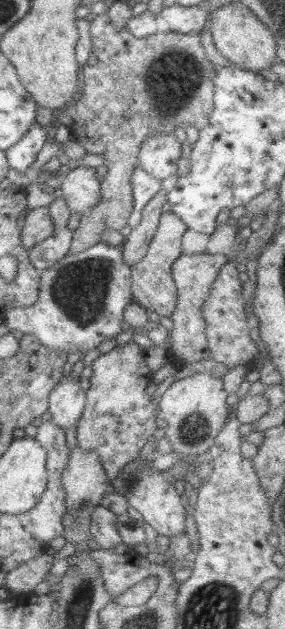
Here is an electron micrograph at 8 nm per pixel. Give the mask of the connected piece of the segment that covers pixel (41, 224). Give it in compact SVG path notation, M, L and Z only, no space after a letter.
M36 207L28 211L24 218L24 226L20 230L21 243L25 249L55 234L56 229L49 215L49 207Z

